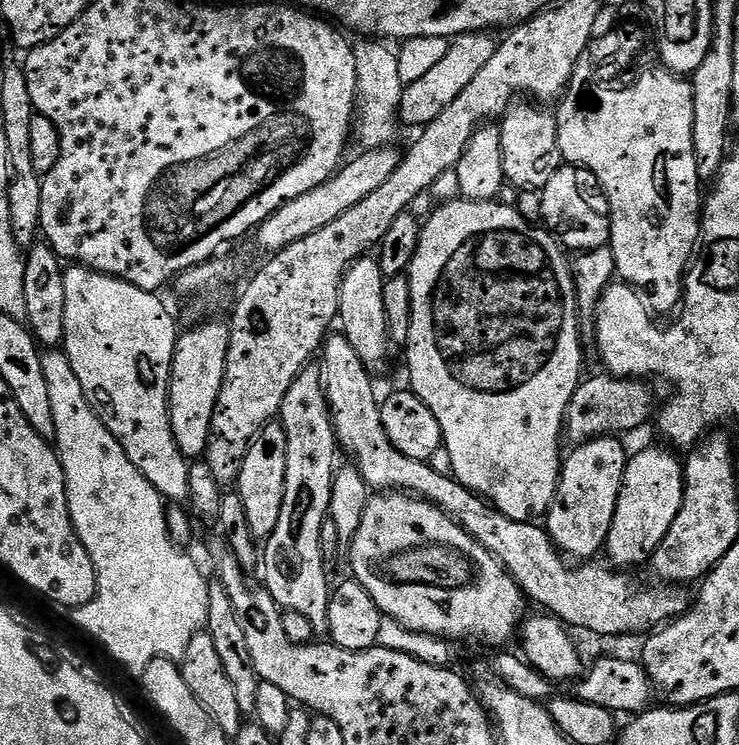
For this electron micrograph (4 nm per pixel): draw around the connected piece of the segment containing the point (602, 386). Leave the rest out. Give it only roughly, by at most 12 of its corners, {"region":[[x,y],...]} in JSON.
{"region":[[640,378],[581,379],[564,415],[569,445],[623,437],[653,419]]}

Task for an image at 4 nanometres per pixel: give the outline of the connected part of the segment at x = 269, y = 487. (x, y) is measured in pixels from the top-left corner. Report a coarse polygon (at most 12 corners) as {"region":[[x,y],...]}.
{"region":[[266,425],[234,488],[267,540],[286,494],[286,430]]}

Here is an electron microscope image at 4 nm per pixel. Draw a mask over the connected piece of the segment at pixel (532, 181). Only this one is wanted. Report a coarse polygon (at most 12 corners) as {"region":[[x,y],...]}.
{"region":[[516,102],[499,121],[502,170],[544,189],[562,165],[556,117]]}

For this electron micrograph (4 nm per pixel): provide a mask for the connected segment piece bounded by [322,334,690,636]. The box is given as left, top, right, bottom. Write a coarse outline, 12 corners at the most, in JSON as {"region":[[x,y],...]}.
{"region":[[322,345],[336,438],[372,490],[436,504],[573,629],[651,633],[690,607],[607,563],[573,566],[506,518],[386,438],[373,373]]}

